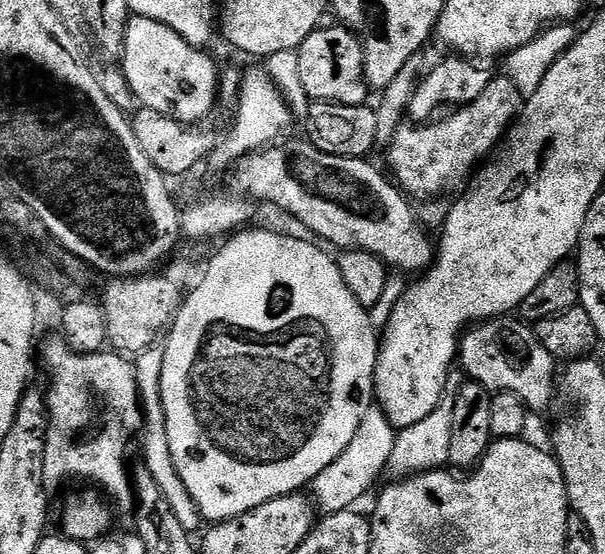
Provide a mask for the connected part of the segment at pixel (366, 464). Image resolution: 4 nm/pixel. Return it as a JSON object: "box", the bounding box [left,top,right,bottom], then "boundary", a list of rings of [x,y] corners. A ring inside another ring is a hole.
{"box":[309,406,396,516],"boundary":[[[373,406],[365,410],[365,418],[357,434],[353,434],[353,442],[349,442],[347,449],[333,463],[325,466],[325,470],[321,470],[321,474],[317,474],[317,478],[309,485],[314,507],[323,516],[354,509],[355,503],[378,482],[379,475],[387,472],[389,454],[393,454],[396,431],[382,408]]]}

